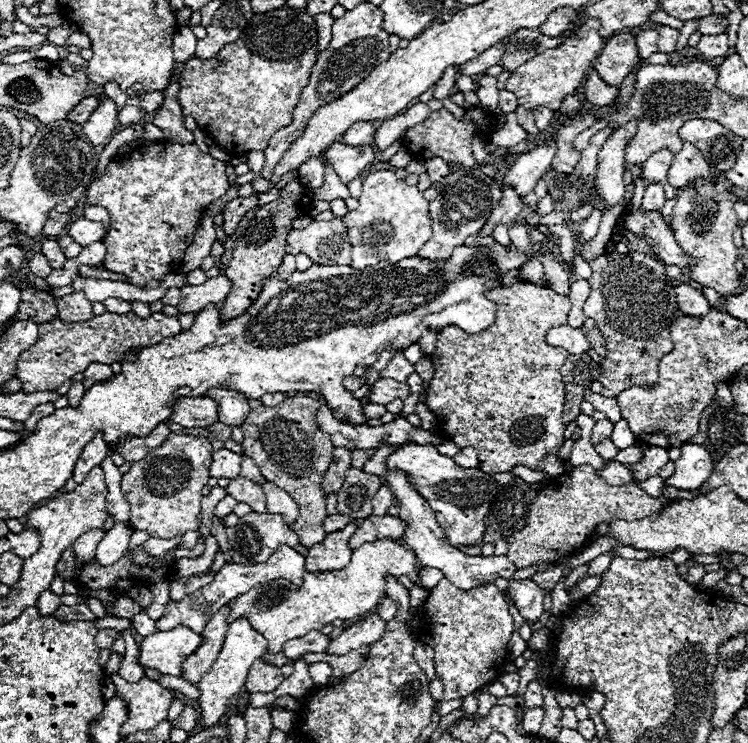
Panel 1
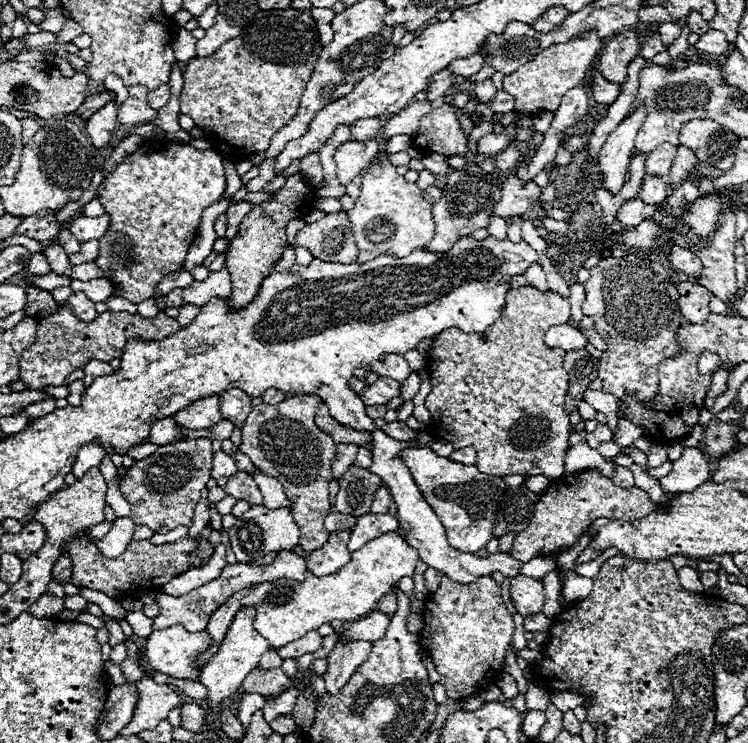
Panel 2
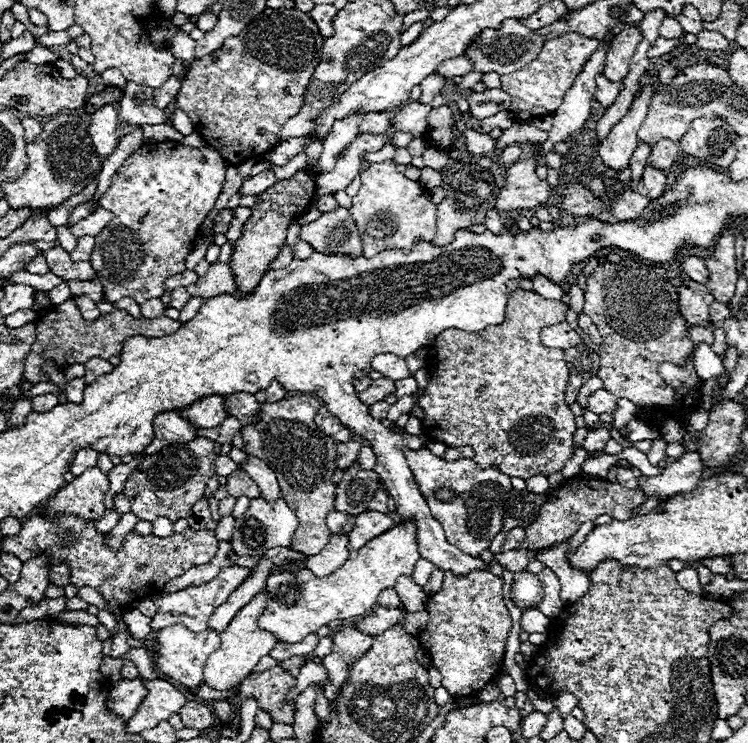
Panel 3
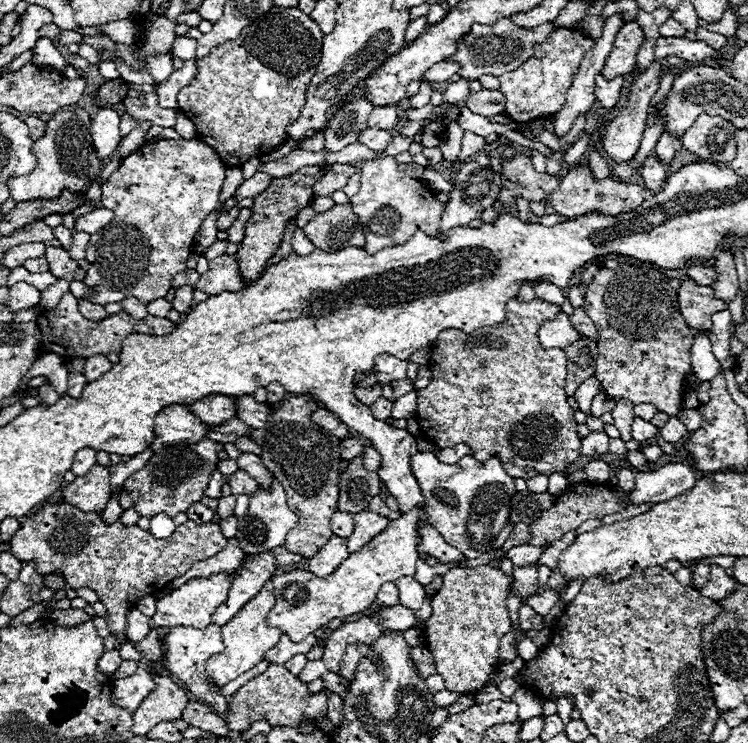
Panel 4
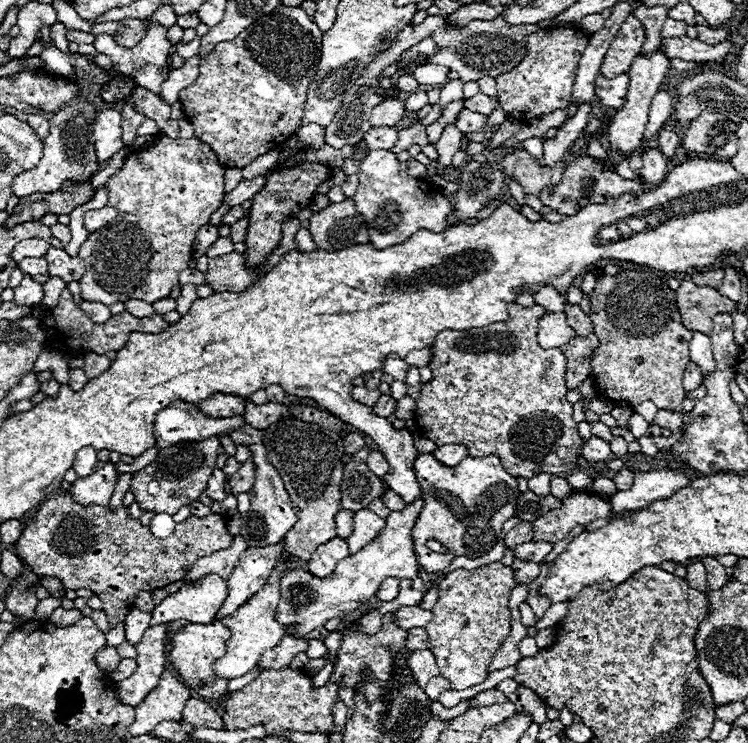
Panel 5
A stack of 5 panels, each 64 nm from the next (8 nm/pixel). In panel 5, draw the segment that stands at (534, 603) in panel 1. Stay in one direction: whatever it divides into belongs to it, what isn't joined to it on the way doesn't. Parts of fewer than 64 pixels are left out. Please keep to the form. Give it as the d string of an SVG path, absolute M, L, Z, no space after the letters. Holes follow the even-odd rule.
M514 560L512 570L514 570L514 576L516 576L516 582L518 582L518 584L530 584L530 582L540 574L540 564Z

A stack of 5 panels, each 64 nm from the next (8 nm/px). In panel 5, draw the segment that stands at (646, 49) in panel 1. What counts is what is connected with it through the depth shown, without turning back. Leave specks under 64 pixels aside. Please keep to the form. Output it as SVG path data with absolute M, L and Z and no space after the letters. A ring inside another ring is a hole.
M688 36L662 38L660 50L668 58L682 58L688 62L714 62L714 60L720 60L728 54L730 40L724 40L722 44L716 44L716 46L708 46L706 42L702 42L698 38L692 40Z

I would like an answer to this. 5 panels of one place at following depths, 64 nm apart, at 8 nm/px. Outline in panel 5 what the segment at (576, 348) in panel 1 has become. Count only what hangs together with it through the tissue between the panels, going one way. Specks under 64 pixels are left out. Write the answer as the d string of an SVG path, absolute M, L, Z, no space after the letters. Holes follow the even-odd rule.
M550 312L540 318L538 326L538 344L542 348L560 348L576 338L576 332L568 326L564 312Z

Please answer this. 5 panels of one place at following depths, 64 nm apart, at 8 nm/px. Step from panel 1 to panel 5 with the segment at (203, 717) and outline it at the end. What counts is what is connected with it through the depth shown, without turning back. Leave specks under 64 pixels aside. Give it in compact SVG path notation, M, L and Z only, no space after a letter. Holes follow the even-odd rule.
M280 560L280 564L276 566L276 570L272 572L272 578L268 578L268 582L264 584L264 588L262 588L258 594L254 594L252 598L248 598L248 602L244 602L232 616L220 620L220 622L230 630L232 636L230 636L230 640L228 640L226 654L214 662L214 674L216 674L218 678L232 680L232 678L236 678L236 676L244 676L246 672L250 672L250 670L258 664L260 656L262 656L268 648L278 646L280 638L286 634L284 626L278 624L276 618L274 618L274 612L276 612L278 600L280 600L280 590L278 590L278 586L280 586L280 578L284 576L286 568L288 568L288 564L286 564L284 560Z

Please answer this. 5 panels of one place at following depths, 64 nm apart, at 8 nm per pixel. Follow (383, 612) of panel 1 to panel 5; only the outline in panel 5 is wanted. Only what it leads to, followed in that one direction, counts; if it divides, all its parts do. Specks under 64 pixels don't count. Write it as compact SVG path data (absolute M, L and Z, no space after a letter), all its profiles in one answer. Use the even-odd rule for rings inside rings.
M386 578L386 580L382 582L380 592L376 594L376 598L382 600L382 602L392 602L392 600L398 596L398 590L400 590L398 578Z

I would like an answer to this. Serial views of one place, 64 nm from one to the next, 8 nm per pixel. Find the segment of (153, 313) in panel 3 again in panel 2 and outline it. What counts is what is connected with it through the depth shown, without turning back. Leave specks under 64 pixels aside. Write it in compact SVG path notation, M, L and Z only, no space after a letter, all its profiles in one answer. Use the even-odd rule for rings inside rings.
M150 298L150 300L144 300L144 302L136 304L136 312L138 312L142 318L154 318L160 310L156 308L156 300Z

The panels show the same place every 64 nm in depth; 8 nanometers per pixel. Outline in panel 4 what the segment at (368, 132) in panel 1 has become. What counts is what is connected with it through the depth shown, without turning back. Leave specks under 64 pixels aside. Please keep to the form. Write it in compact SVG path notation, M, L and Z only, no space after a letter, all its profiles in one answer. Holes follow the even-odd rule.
M380 106L368 114L368 128L392 130L398 124L398 106Z

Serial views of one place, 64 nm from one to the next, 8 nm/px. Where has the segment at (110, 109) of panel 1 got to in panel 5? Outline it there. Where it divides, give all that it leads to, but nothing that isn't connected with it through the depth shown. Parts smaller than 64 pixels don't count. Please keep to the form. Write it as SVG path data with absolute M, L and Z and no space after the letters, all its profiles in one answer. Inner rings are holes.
M102 110L94 122L94 148L100 162L110 160L118 150L124 148L120 134L122 116L116 110Z

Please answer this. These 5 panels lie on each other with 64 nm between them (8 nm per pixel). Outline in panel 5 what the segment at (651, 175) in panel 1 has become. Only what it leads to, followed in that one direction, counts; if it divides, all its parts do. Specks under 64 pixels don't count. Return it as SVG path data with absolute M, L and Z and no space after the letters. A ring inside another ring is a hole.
M660 130L658 134L658 150L666 156L666 158L672 158L676 148L680 146L680 132L678 130Z

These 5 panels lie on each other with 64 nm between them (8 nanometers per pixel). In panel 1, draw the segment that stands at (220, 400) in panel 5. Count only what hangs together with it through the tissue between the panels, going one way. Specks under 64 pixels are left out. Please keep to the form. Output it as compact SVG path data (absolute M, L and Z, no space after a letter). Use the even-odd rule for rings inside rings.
M180 398L172 406L170 422L176 422L184 428L204 428L218 422L218 404L212 398Z

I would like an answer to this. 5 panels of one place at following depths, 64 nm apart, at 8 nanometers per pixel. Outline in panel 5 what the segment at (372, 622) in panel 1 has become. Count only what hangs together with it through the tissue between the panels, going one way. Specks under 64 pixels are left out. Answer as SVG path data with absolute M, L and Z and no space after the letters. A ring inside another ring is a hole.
M402 606L394 612L396 624L404 630L410 628L424 628L430 620L432 620L432 612L430 610L422 610L420 606Z

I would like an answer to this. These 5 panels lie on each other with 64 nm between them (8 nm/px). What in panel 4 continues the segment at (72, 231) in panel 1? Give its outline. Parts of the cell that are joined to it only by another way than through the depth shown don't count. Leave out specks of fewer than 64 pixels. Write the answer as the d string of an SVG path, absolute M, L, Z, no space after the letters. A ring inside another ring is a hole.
M98 208L98 210L94 210L94 212L88 212L88 214L84 214L84 216L80 216L78 220L76 220L76 230L80 230L80 232L86 232L86 234L94 234L94 232L98 232L100 228L104 228L110 220L114 218L114 212L112 210L108 210L108 208Z

